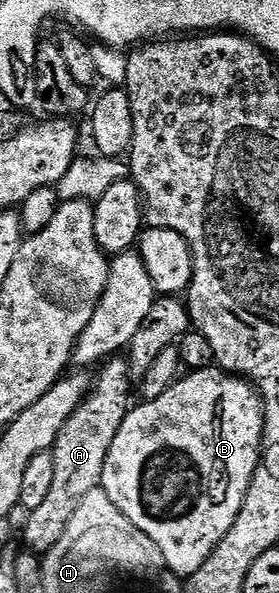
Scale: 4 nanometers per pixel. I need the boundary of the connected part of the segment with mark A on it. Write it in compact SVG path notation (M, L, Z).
M112 356L106 359L98 367L97 373L99 373L99 378L97 374L91 391L87 394L87 399L80 404L77 412L73 412L73 416L69 416L69 420L55 438L55 445L49 451L55 465L53 488L49 488L49 496L45 496L41 508L30 511L26 515L27 523L23 526L22 545L28 551L40 556L45 555L57 544L81 499L89 491L100 489L105 456L109 456L113 436L117 436L127 411L132 405L131 385L133 382L131 368L127 365L126 357Z

